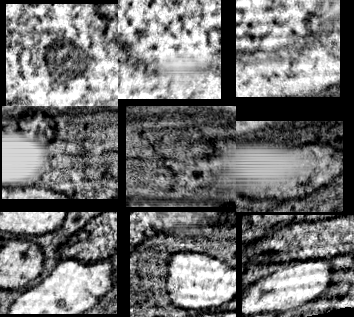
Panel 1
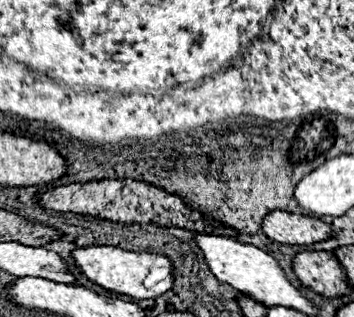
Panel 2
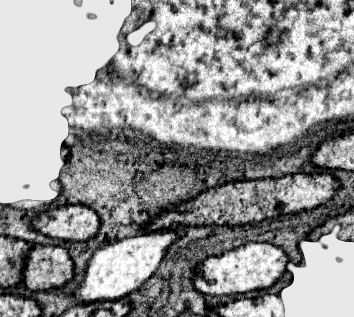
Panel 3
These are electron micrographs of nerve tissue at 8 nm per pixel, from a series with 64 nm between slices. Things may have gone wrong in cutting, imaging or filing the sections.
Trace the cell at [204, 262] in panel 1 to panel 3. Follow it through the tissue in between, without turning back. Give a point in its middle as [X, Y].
[253, 267]

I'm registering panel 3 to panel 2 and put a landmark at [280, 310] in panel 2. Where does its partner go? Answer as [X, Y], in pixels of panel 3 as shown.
[78, 313]

